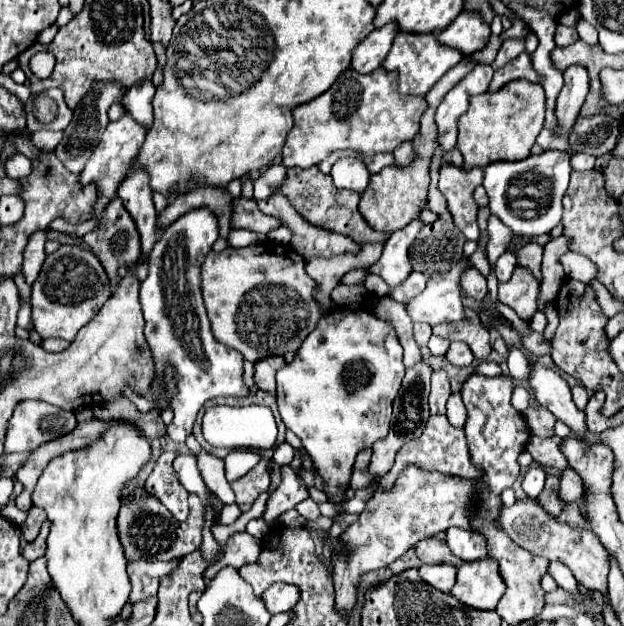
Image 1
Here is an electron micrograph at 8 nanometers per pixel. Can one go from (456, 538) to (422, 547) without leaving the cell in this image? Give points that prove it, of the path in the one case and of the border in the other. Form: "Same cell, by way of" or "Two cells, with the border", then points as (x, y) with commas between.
Two cells, with the border (445, 541), (447, 542), (447, 545), (451, 548), (452, 554), (456, 555), (456, 558), (459, 558), (460, 560), (462, 560), (462, 562)

